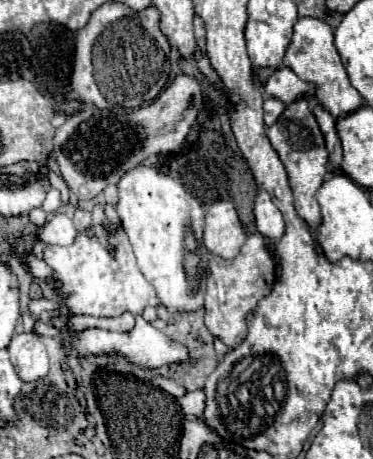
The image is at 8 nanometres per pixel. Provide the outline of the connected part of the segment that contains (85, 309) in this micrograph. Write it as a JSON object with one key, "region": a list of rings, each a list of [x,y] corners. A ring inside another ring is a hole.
{"region":[[[107,219],[103,227],[111,251],[105,249],[105,245],[99,241],[97,235],[87,235],[81,231],[77,233],[75,243],[69,247],[57,247],[57,245],[45,247],[43,261],[53,271],[51,275],[51,281],[55,283],[55,287],[51,287],[53,293],[63,299],[71,315],[119,317],[125,311],[133,315],[141,315],[147,305],[161,307],[161,301],[153,285],[137,269],[135,255],[123,227],[119,223],[109,223]]]}

